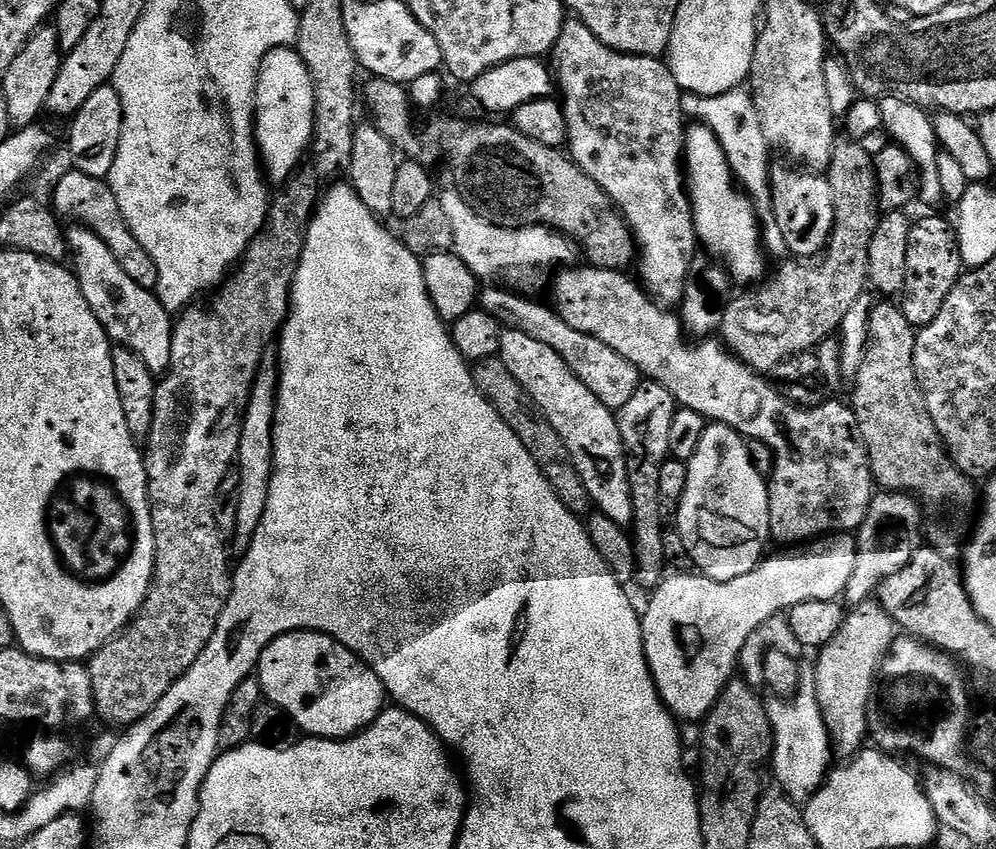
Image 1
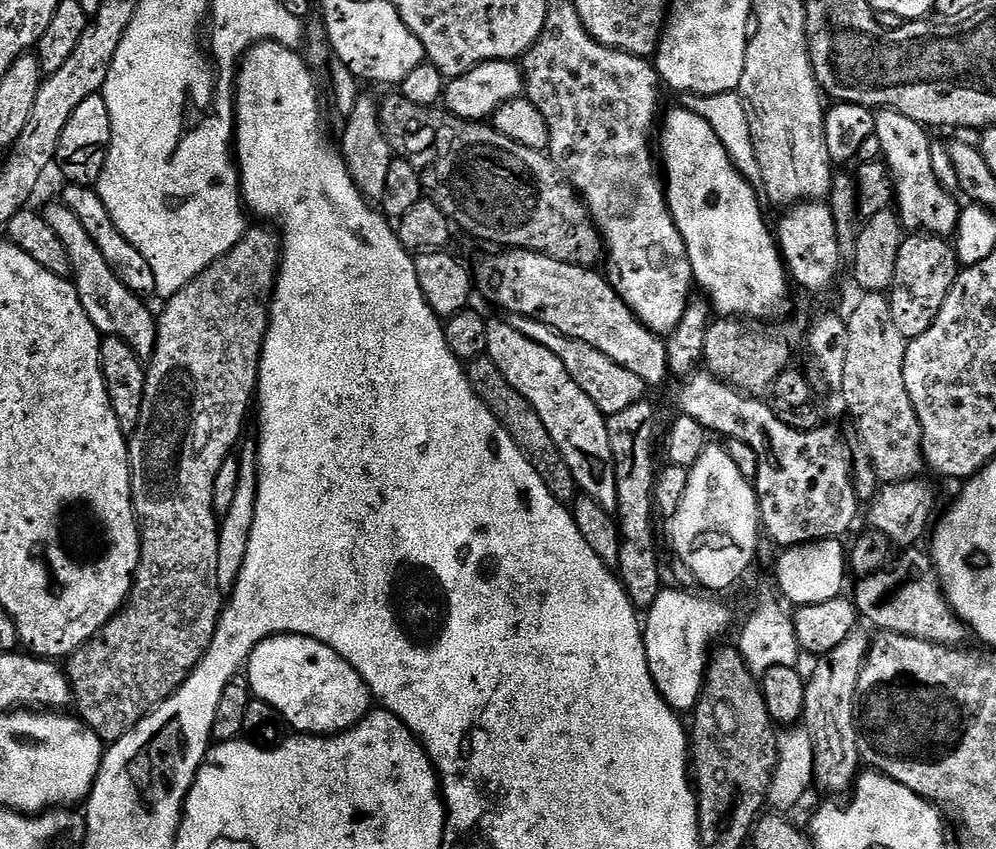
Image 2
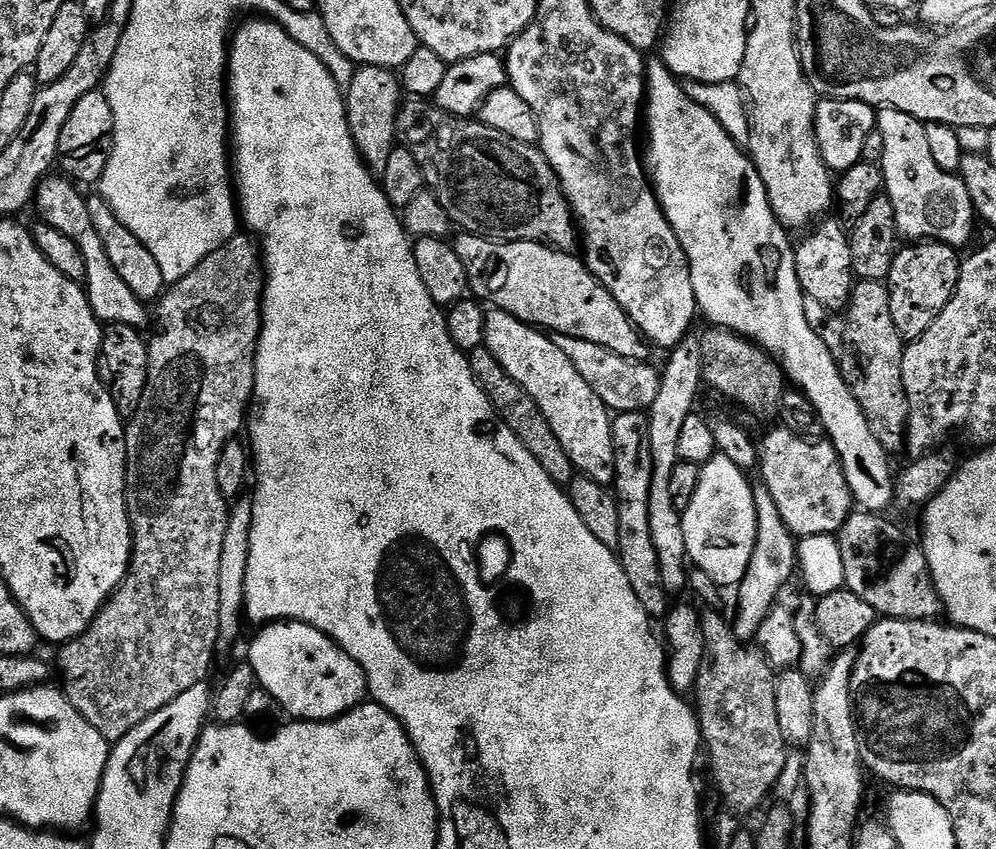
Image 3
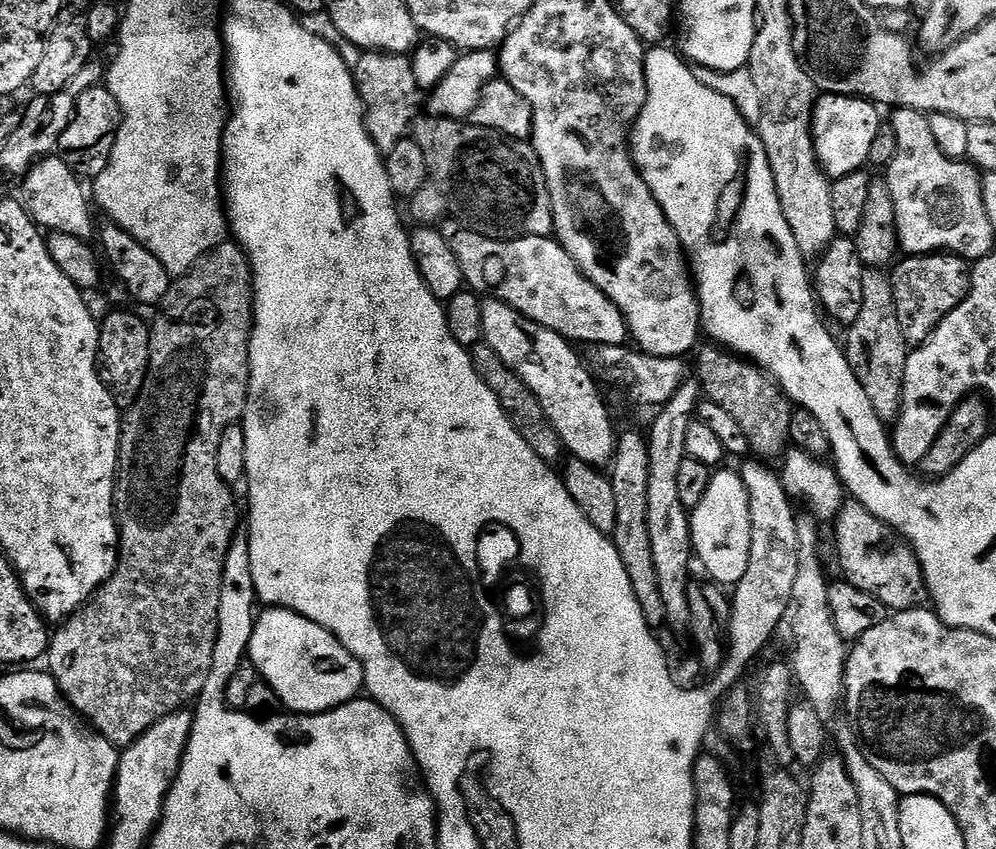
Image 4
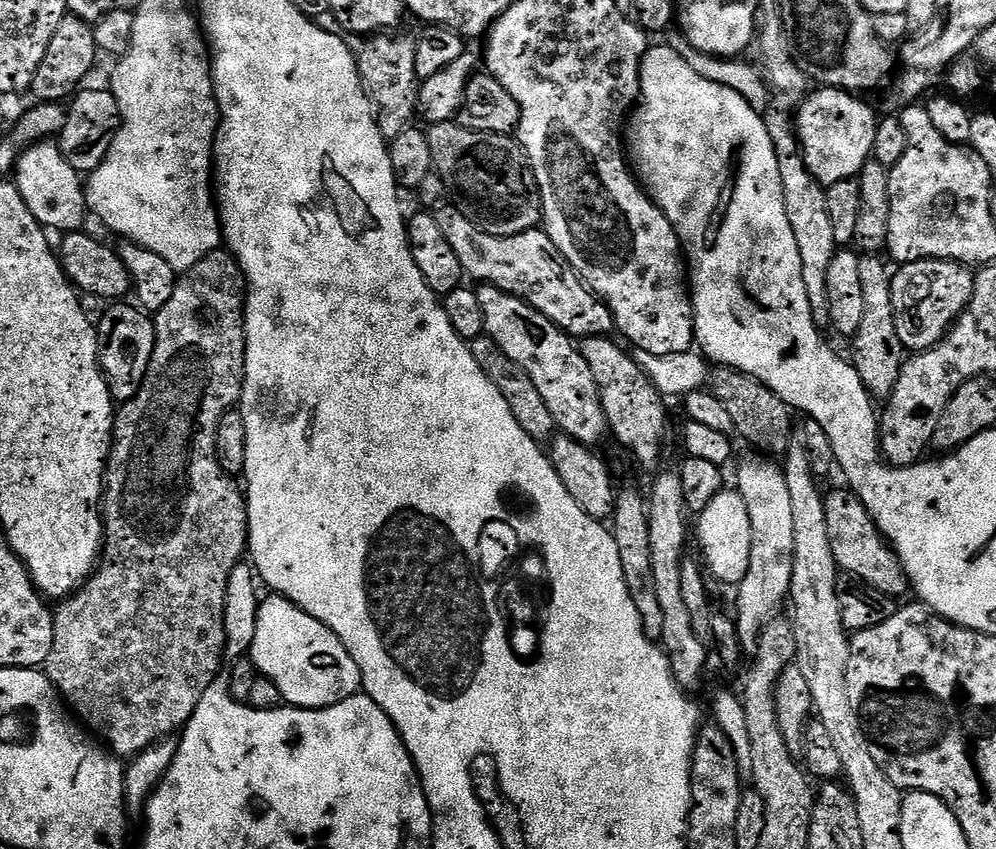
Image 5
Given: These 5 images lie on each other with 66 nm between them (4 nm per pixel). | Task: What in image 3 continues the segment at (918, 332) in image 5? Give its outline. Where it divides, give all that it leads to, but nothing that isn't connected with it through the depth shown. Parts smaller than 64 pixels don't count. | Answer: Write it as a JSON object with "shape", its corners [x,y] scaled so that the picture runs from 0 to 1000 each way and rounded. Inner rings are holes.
{"shape":[[[941,283],[916,285],[908,291],[901,296],[890,333],[898,384],[902,384],[902,393],[908,397],[909,402],[915,403],[930,393],[930,389],[938,384],[938,375],[942,375],[942,370],[950,365],[962,337],[966,302],[961,293]]]}

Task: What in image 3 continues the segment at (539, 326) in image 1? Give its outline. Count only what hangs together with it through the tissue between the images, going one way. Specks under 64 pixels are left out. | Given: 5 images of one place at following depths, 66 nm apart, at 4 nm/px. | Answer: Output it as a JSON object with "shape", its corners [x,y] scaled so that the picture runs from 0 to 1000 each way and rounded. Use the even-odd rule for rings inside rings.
{"shape":[[[558,396],[558,406],[572,426],[576,426],[576,436],[592,450],[596,464],[604,469],[604,473],[615,486],[624,485],[647,485],[654,481],[657,469],[661,469],[664,439],[654,433],[654,428],[646,424],[634,424],[624,422],[596,403],[588,403],[571,396]]]}

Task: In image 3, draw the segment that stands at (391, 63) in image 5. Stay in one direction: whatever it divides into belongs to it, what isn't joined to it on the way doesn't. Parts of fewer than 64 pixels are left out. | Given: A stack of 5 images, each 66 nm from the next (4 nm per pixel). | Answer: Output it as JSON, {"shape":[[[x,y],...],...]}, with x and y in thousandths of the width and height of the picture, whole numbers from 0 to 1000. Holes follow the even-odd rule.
{"shape":[[[370,75],[357,80],[355,92],[347,101],[349,147],[357,174],[370,203],[385,205],[392,181],[400,173],[398,140],[404,121],[403,91],[393,80],[381,80]]]}

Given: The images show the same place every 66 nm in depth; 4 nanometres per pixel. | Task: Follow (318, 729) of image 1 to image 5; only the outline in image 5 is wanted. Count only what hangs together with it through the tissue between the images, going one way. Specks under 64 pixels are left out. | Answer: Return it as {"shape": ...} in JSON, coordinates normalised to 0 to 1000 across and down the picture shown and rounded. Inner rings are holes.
{"shape":[[[269,700],[262,706],[259,718],[259,742],[255,742],[255,756],[251,764],[251,776],[257,783],[258,793],[266,796],[283,817],[285,829],[295,834],[330,834],[362,814],[361,790],[351,775],[347,761],[323,733],[307,723],[286,702]]]}

